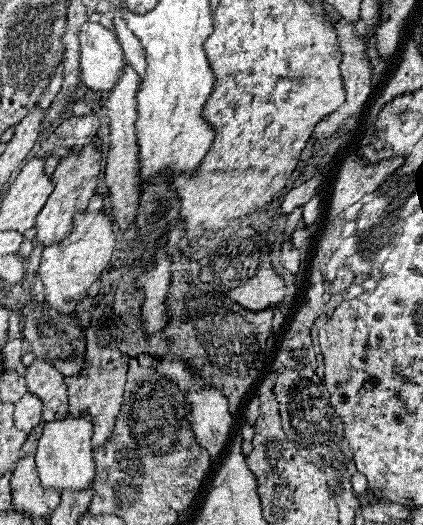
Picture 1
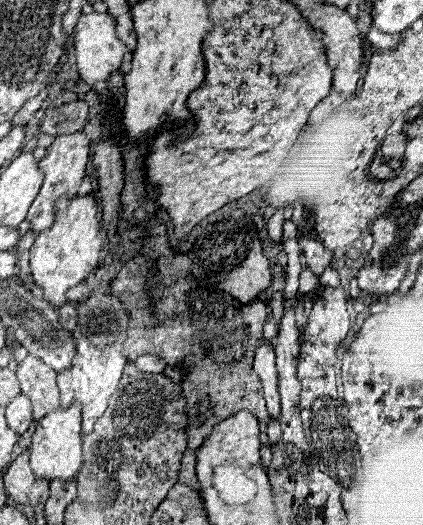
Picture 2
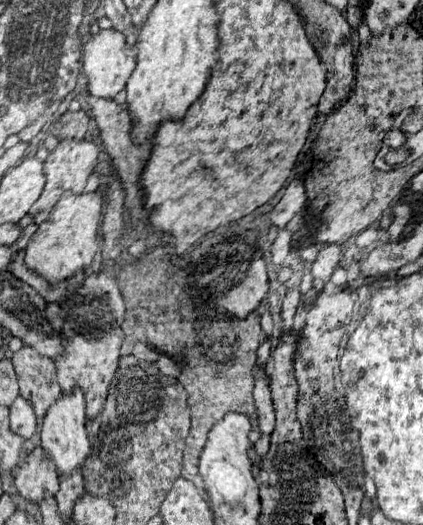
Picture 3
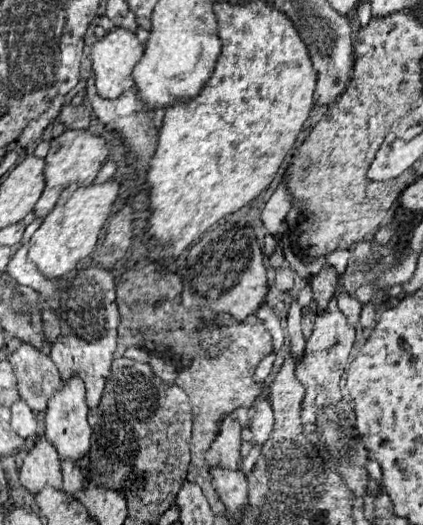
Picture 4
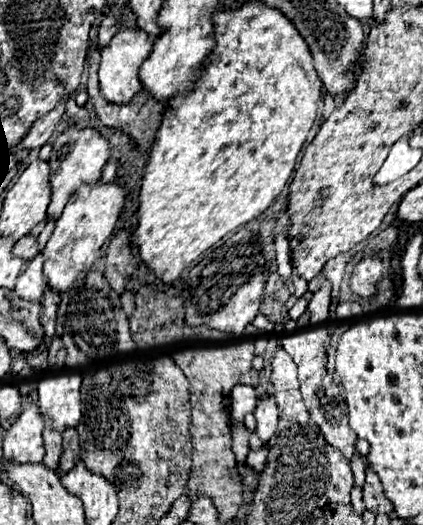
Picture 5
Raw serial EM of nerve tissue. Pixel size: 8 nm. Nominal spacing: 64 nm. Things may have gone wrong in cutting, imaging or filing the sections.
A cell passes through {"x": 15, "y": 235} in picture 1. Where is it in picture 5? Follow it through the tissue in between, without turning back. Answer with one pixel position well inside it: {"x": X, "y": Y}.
{"x": 27, "y": 249}

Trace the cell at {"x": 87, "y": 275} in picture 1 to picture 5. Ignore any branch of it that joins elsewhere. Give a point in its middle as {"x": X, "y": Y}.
{"x": 87, "y": 222}

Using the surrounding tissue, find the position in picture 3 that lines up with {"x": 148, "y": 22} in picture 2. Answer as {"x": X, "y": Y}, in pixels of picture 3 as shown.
{"x": 146, "y": 36}

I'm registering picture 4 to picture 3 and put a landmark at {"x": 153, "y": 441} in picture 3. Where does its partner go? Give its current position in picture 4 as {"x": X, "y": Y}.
{"x": 158, "y": 439}

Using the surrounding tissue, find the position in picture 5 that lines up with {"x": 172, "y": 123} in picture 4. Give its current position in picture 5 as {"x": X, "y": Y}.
{"x": 168, "y": 132}

